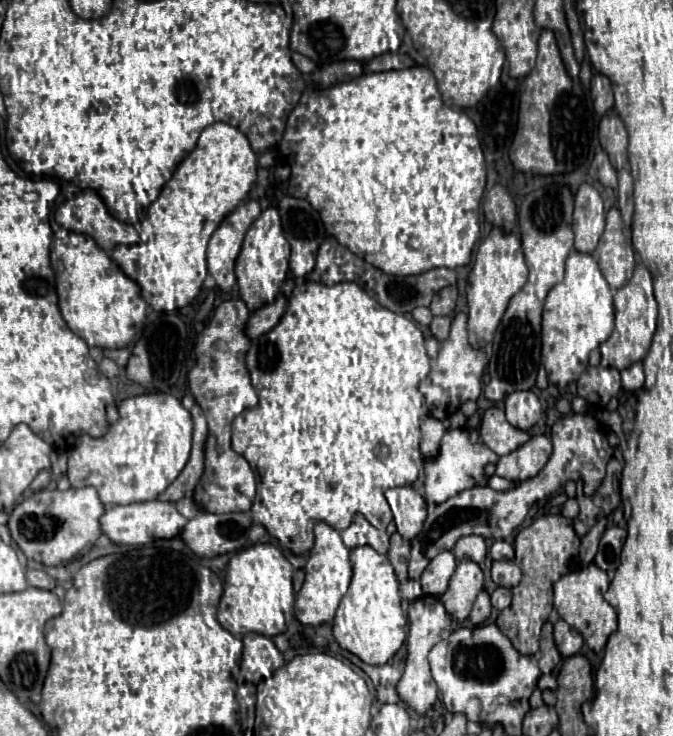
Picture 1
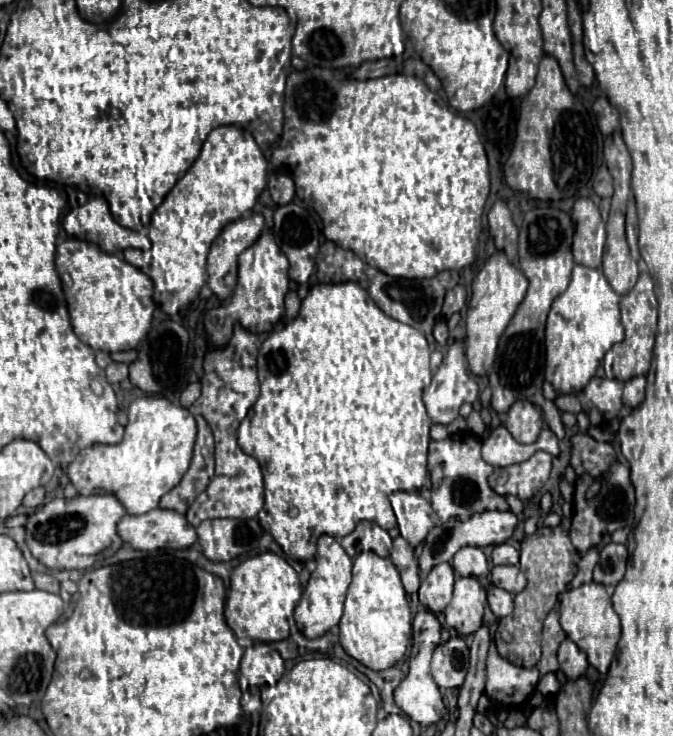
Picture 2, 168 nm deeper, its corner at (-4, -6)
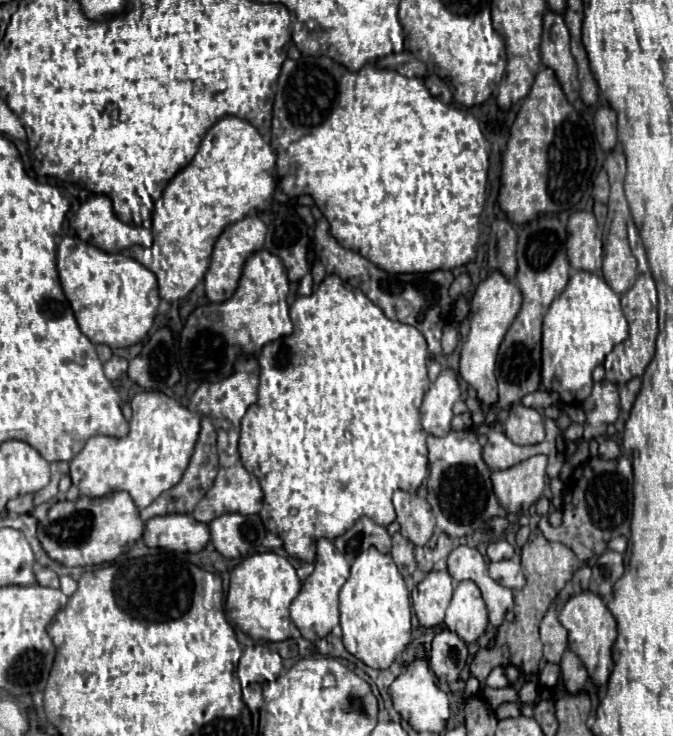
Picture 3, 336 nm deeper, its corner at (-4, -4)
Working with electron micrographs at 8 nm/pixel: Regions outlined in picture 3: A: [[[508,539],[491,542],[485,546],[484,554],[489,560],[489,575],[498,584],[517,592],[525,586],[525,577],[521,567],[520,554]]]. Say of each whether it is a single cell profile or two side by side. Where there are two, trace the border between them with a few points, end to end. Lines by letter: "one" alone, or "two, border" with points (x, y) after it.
A: two, border (517, 553), (511, 557), (489, 561)

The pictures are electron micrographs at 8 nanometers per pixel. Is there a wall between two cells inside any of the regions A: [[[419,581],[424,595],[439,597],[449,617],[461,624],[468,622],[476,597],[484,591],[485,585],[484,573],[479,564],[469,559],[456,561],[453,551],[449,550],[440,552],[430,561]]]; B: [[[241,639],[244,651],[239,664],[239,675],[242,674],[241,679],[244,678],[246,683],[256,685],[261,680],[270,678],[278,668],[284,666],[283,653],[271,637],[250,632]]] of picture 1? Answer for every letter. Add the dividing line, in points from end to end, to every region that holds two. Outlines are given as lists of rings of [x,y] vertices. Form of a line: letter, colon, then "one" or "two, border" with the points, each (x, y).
A: two, border (457, 561), (450, 576), (448, 587), (439, 597)
B: one

